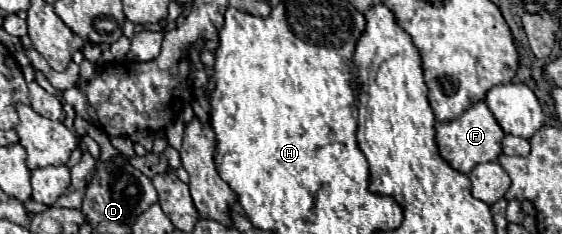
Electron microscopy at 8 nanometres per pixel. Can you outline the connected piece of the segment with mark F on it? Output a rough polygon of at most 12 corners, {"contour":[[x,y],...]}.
{"contour":[[484,101],[436,125],[440,155],[470,173],[498,161],[504,131]]}

